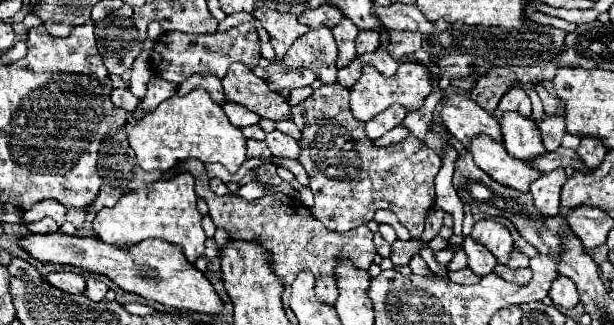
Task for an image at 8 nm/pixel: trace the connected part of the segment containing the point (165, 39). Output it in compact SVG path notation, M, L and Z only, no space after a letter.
M242 23L238 27L232 27L228 31L218 31L212 35L188 35L180 31L168 31L162 33L152 49L152 69L156 75L160 75L166 81L178 83L184 79L182 75L194 75L194 73L212 73L218 79L222 79L232 63L244 63L250 69L254 69L260 61L260 47L258 47L258 33L250 23Z

